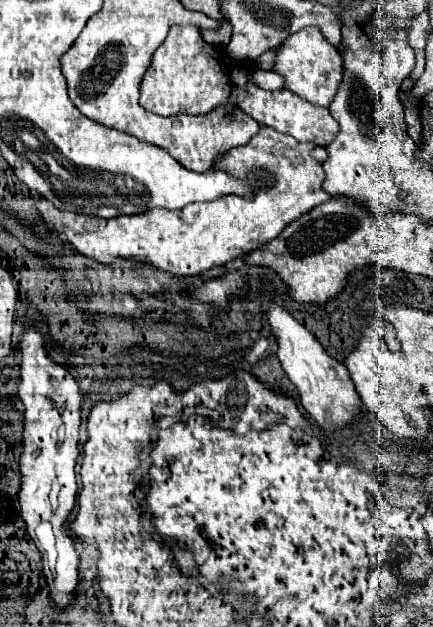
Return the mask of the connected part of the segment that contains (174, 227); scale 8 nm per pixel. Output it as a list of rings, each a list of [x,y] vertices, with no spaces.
[[[262,127],[260,133],[256,137],[252,137],[252,141],[244,147],[236,147],[230,153],[226,153],[218,165],[214,169],[224,169],[228,173],[234,173],[236,177],[244,177],[248,171],[254,169],[268,169],[274,175],[274,187],[272,189],[264,189],[260,193],[256,193],[254,201],[246,201],[242,197],[236,195],[228,195],[222,197],[218,201],[212,203],[192,203],[186,205],[180,211],[168,211],[168,209],[152,209],[140,215],[120,215],[114,219],[102,219],[96,215],[86,215],[86,213],[70,213],[70,211],[60,211],[56,209],[48,199],[38,199],[36,209],[38,215],[50,223],[50,227],[56,233],[64,233],[68,243],[84,257],[90,257],[98,263],[104,265],[112,265],[112,261],[116,257],[122,259],[134,259],[138,263],[146,263],[152,265],[156,269],[162,269],[164,273],[172,273],[172,275],[198,275],[204,273],[212,267],[222,267],[230,261],[234,261],[236,257],[250,253],[254,249],[258,249],[260,245],[272,241],[274,237],[280,235],[280,231],[294,219],[298,219],[300,215],[308,213],[312,207],[330,201],[330,195],[322,189],[322,181],[324,181],[324,169],[322,163],[326,161],[328,153],[324,147],[318,145],[308,145],[308,143],[300,143],[294,141],[292,137],[274,131],[272,127]]]

